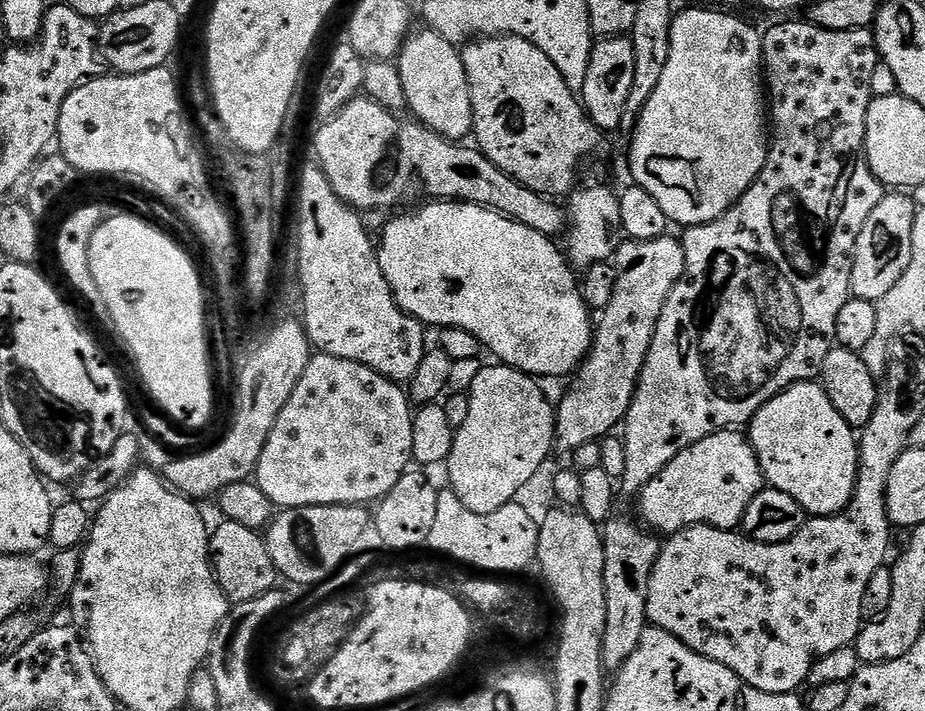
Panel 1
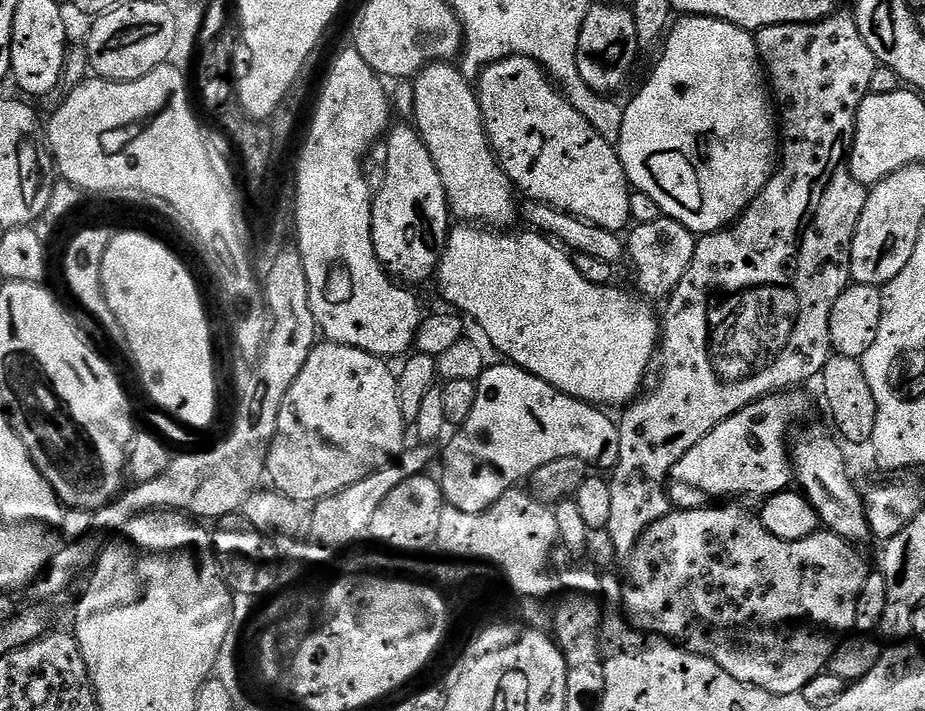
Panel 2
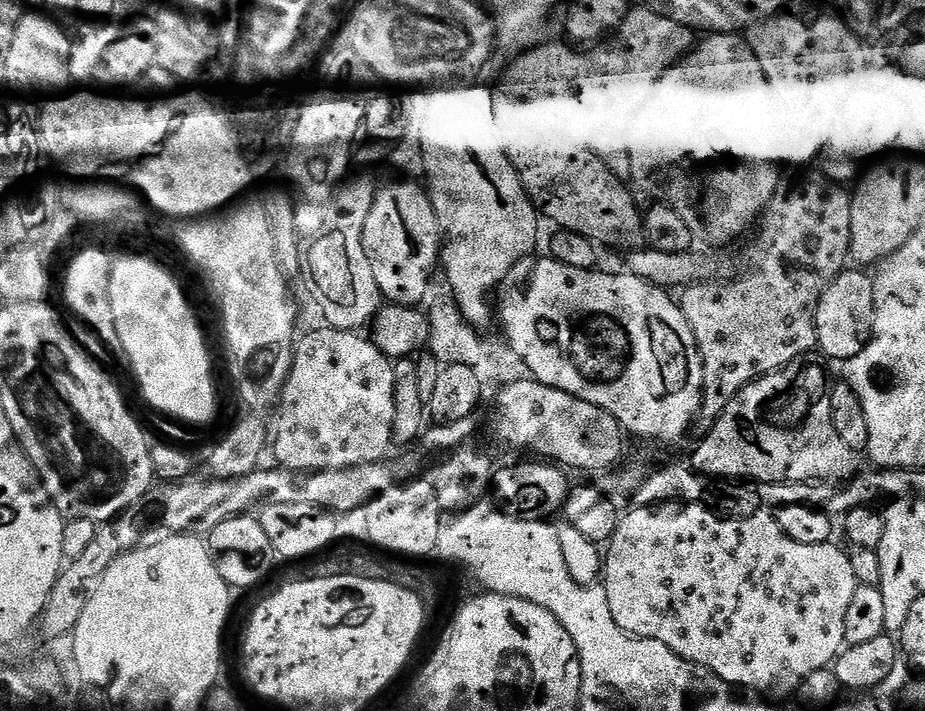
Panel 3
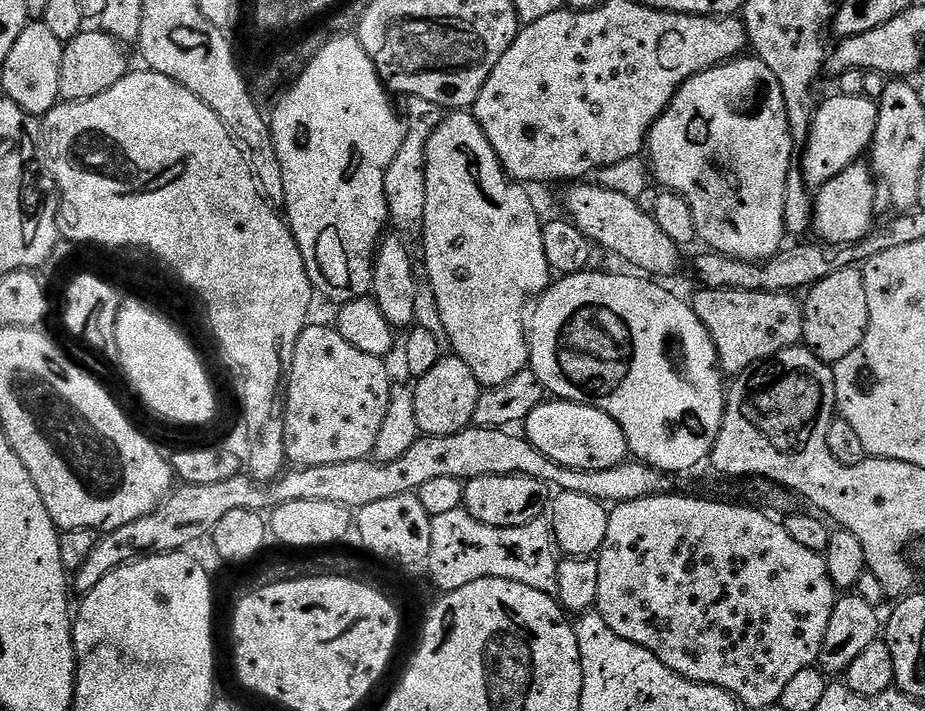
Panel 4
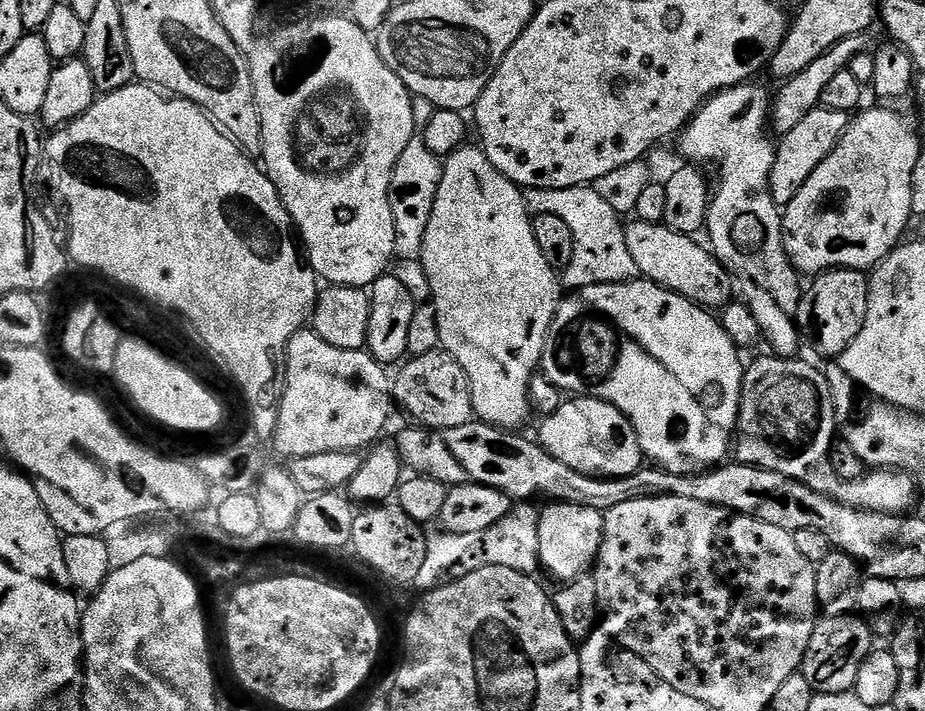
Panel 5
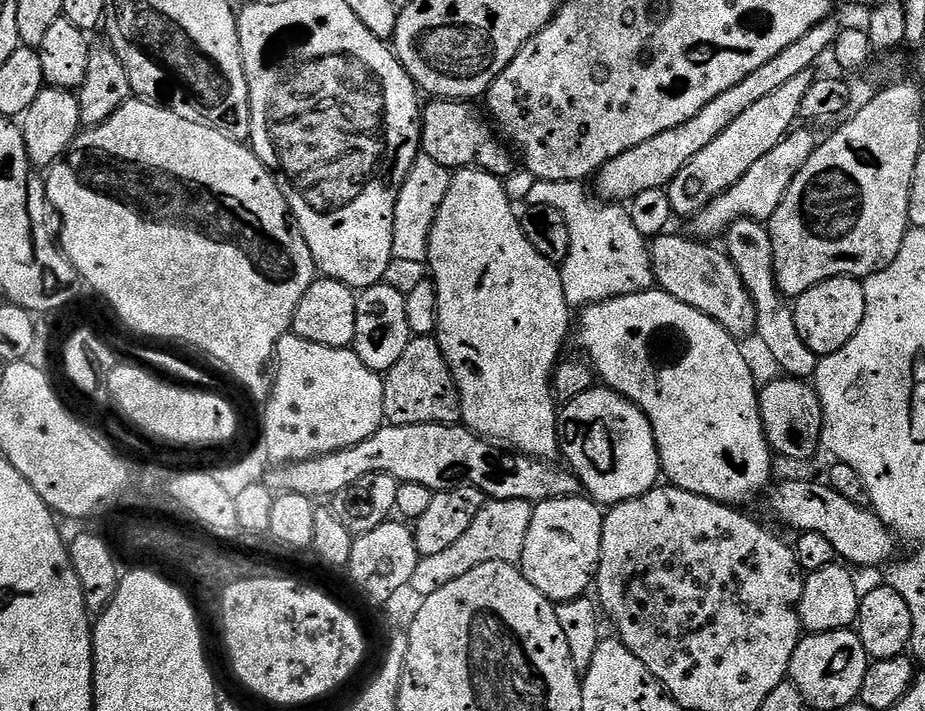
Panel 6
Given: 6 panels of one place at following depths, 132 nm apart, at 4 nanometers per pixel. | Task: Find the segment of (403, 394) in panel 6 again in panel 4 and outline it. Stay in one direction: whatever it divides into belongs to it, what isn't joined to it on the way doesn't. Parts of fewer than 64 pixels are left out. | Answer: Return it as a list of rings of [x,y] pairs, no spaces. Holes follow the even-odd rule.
[[[454,354],[441,355],[438,366],[430,374],[419,377],[412,388],[414,394],[414,418],[418,418],[421,433],[426,436],[445,436],[461,432],[474,418],[475,406],[482,393],[474,370]]]

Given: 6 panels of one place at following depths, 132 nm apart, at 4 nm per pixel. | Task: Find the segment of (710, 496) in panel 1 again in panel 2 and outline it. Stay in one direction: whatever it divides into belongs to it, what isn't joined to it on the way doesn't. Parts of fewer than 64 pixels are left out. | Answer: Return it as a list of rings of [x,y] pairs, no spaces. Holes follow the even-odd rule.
[[[789,390],[787,392],[774,392],[770,396],[764,396],[761,400],[755,400],[750,406],[738,410],[726,422],[714,426],[698,446],[694,446],[674,466],[674,470],[668,475],[668,487],[666,489],[669,500],[677,509],[705,507],[704,496],[760,496],[767,498],[776,492],[783,492],[793,483],[794,473],[790,459],[789,441],[784,441],[791,430],[792,424],[796,424],[808,412],[808,400],[803,396],[803,391]]]

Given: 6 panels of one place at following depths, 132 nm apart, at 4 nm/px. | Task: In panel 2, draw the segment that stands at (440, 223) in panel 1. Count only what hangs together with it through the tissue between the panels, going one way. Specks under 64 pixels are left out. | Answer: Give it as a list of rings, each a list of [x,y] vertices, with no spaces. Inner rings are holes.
[[[464,226],[468,228],[453,227],[448,233],[448,243],[444,245],[444,250],[440,254],[440,267],[434,273],[434,284],[440,287],[440,296],[449,304],[449,309],[455,310],[461,317],[473,320],[478,327],[484,331],[484,336],[501,352],[505,361],[511,362],[518,368],[525,368],[530,374],[542,378],[550,386],[554,386],[557,393],[565,396],[573,396],[576,400],[586,400],[590,404],[597,406],[608,404],[627,405],[629,402],[641,395],[640,379],[644,376],[644,371],[648,368],[648,363],[652,360],[652,355],[656,352],[656,340],[661,339],[662,328],[658,323],[658,316],[652,313],[652,308],[643,299],[635,300],[628,292],[623,292],[617,286],[605,286],[586,282],[582,274],[578,274],[576,261],[563,247],[557,246],[547,235],[535,230],[523,230],[517,236],[503,236],[503,231],[489,230],[484,226]]]

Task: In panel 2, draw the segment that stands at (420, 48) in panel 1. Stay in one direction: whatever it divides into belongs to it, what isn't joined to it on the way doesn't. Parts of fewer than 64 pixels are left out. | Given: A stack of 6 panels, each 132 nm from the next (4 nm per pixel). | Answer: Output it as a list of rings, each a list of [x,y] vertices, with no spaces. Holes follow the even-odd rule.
[[[448,62],[429,64],[420,69],[415,77],[416,93],[412,100],[416,103],[415,127],[424,139],[424,144],[430,150],[430,158],[434,158],[434,166],[438,166],[438,174],[442,178],[442,186],[448,195],[448,207],[451,215],[465,216],[468,222],[483,222],[488,226],[504,226],[512,219],[517,219],[518,204],[512,197],[514,185],[507,174],[496,161],[496,153],[488,142],[488,135],[484,129],[484,119],[480,113],[480,102],[473,85],[460,72],[459,67]]]

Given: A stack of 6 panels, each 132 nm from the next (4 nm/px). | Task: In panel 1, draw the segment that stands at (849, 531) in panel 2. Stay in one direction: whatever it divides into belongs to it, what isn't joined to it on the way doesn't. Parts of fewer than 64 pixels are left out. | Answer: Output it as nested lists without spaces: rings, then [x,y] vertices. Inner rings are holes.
[[[816,382],[791,384],[774,398],[767,400],[752,417],[746,435],[760,463],[767,487],[790,494],[809,517],[834,516],[843,512],[856,492],[856,476],[860,472],[860,446],[858,432],[848,425],[846,418],[834,410],[834,402],[823,386]]]

